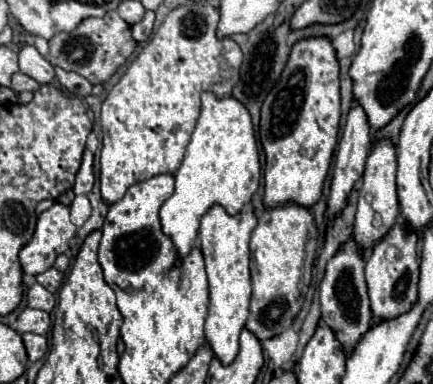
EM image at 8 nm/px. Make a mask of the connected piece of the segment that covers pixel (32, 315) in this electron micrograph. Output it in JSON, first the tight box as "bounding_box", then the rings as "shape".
{"bounding_box":[17,308,51,334],"shape":[[[25,308],[19,318],[17,318],[17,332],[25,334],[25,332],[35,332],[35,334],[47,334],[51,326],[51,318],[47,312],[43,310],[35,310],[35,308]]]}

